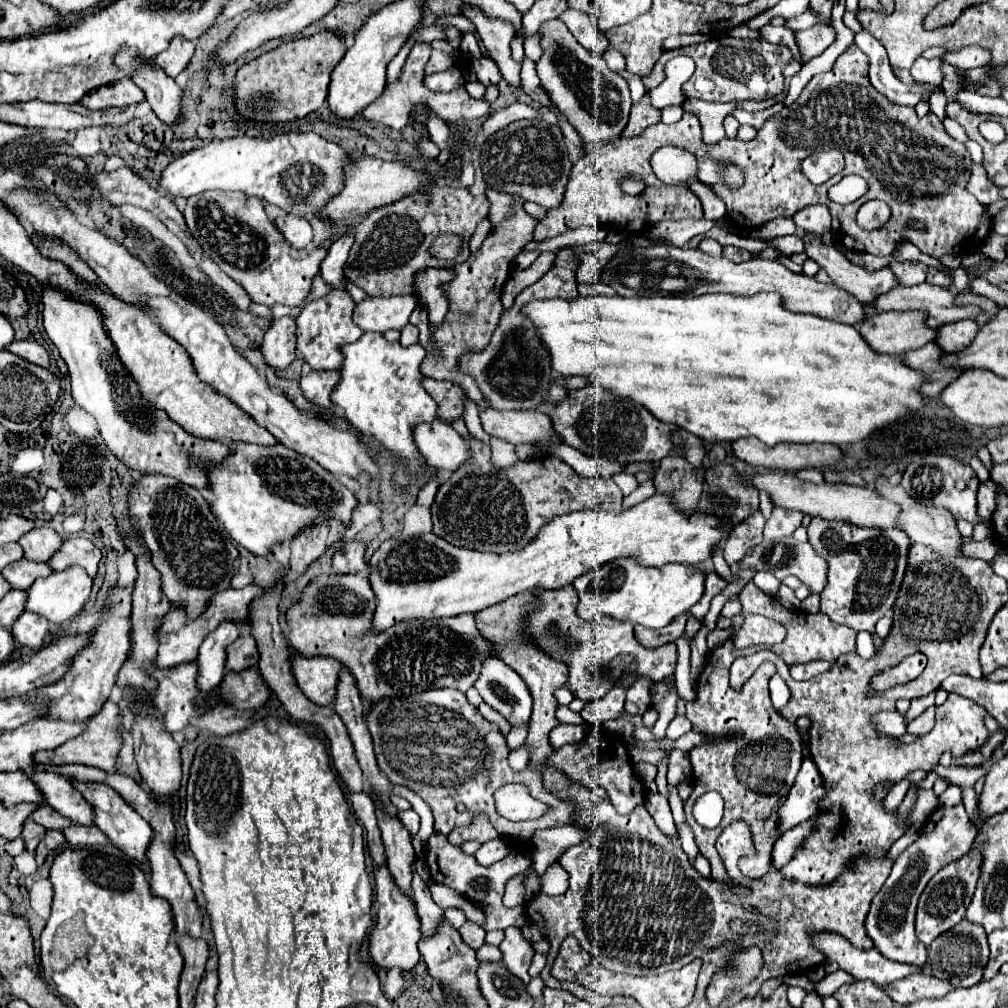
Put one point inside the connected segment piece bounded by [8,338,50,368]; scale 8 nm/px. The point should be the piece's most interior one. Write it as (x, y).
(30, 350)

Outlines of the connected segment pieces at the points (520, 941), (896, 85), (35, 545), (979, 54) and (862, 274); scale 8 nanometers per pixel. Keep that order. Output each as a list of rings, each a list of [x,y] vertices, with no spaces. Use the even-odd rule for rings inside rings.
[[[510,926],[510,928],[504,930],[504,934],[506,936],[504,936],[502,944],[500,944],[500,950],[504,954],[504,966],[528,986],[528,982],[530,982],[528,968],[530,968],[534,950],[532,950],[530,942],[522,936],[520,928]]]
[[[866,30],[854,34],[854,44],[868,54],[870,58],[870,82],[872,86],[884,94],[890,102],[904,104],[904,106],[916,106],[924,94],[932,96],[936,92],[934,84],[902,84],[890,70],[888,54],[884,46]]]
[[[36,528],[20,538],[20,546],[24,548],[24,556],[34,562],[48,562],[58,546],[62,546],[62,538],[52,528]]]
[[[968,46],[968,48],[962,48],[958,52],[944,54],[942,60],[948,62],[948,64],[952,64],[952,66],[970,70],[970,68],[978,68],[978,66],[986,64],[990,60],[990,52],[984,50],[984,48],[980,48],[980,46]]]
[[[804,232],[800,238],[802,238],[802,242],[804,242],[804,248],[806,248],[808,258],[814,260],[820,268],[824,268],[824,270],[828,272],[828,276],[832,278],[832,282],[834,282],[838,288],[850,292],[850,294],[856,296],[862,304],[868,304],[868,302],[876,300],[880,294],[888,292],[888,290],[894,288],[894,286],[898,286],[898,284],[896,284],[896,278],[894,278],[894,274],[892,274],[890,268],[882,268],[882,270],[878,270],[878,272],[868,272],[868,270],[864,270],[864,268],[854,266],[852,262],[848,262],[848,260],[844,258],[844,252],[840,252],[838,248],[826,246],[826,244],[820,240],[818,234],[814,234],[814,232]]]

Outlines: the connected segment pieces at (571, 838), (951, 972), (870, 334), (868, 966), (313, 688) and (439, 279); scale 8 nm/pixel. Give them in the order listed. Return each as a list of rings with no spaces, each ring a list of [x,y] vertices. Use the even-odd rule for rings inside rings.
[[[571,825],[535,831],[531,838],[534,874],[546,870],[546,866],[557,861],[568,846],[578,844],[588,839],[588,836],[588,830],[580,830]]]
[[[966,918],[954,926],[954,930],[946,930],[942,938],[936,938],[928,948],[928,964],[932,968],[932,976],[940,980],[948,980],[956,988],[970,988],[982,980],[982,972],[988,964],[988,942],[982,926],[968,922]]]
[[[916,310],[880,312],[872,318],[864,318],[858,332],[874,352],[900,356],[906,350],[922,348],[934,340],[934,330],[924,324],[924,318],[926,316]]]
[[[820,930],[818,934],[812,934],[812,944],[816,946],[816,950],[822,950],[822,954],[826,954],[826,960],[836,962],[842,970],[850,972],[854,978],[872,980],[878,986],[920,972],[920,968],[916,966],[900,964],[884,958],[874,948],[856,950],[854,946],[850,946],[850,942],[846,942],[846,938],[830,930]]]
[[[296,656],[292,660],[292,674],[298,688],[310,702],[318,706],[330,706],[334,702],[340,668],[342,664],[328,656]]]
[[[420,270],[414,274],[414,288],[418,292],[418,302],[428,309],[428,318],[431,325],[438,327],[444,321],[449,310],[449,302],[440,284],[450,282],[452,272],[448,270]]]

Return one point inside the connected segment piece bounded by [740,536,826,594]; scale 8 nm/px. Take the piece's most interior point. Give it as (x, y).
(783, 557)

